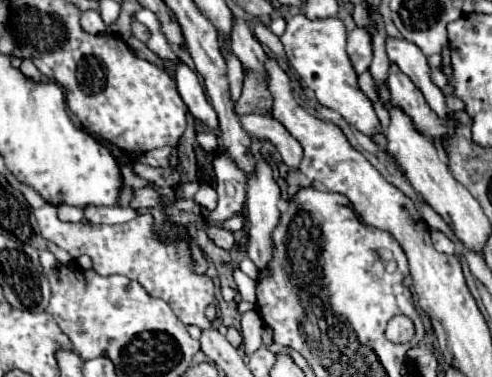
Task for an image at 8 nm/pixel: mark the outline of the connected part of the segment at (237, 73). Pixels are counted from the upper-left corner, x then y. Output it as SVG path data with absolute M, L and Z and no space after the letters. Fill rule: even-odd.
M224 52L224 58L226 58L226 80L230 84L230 96L234 102L240 98L242 94L242 80L244 80L244 68L240 64L240 60L230 54L230 52Z

